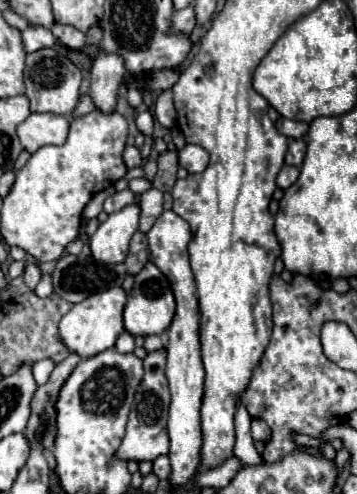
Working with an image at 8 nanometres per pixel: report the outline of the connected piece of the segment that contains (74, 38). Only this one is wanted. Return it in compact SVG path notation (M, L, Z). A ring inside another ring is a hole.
M55 23L55 25L51 27L51 31L53 31L53 35L55 35L63 45L67 45L69 49L81 49L81 47L85 45L85 33L77 31L77 29L71 27L71 25Z

